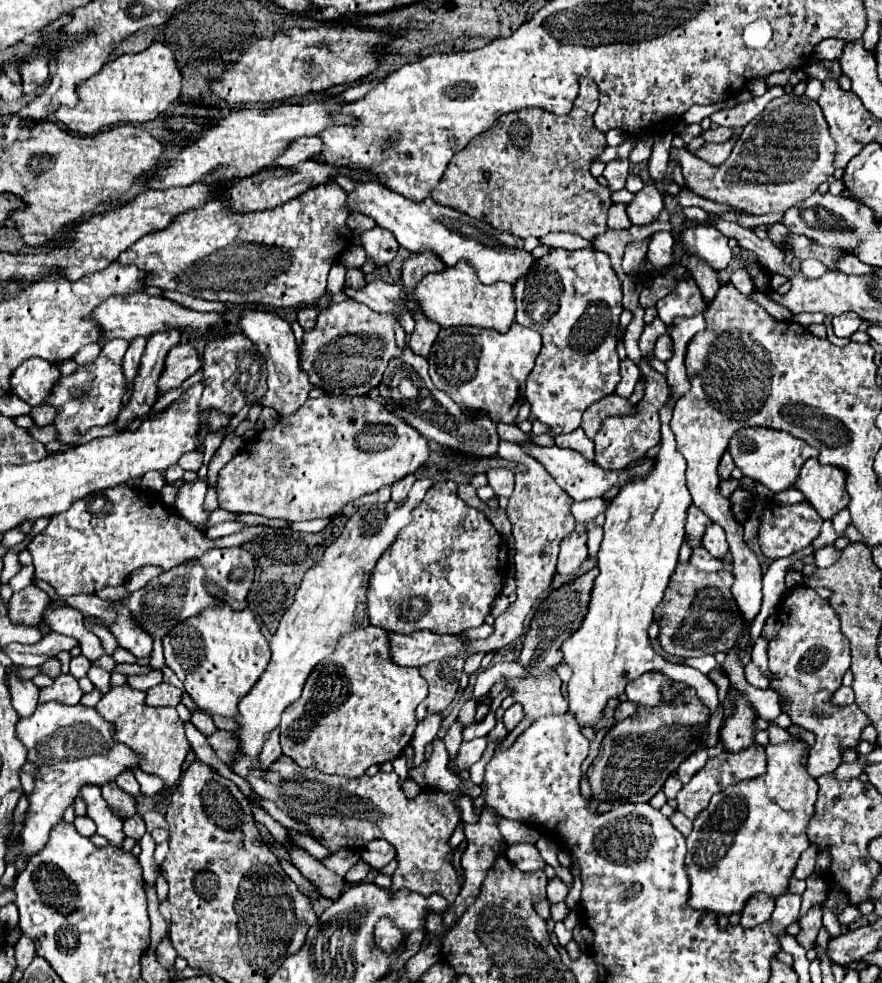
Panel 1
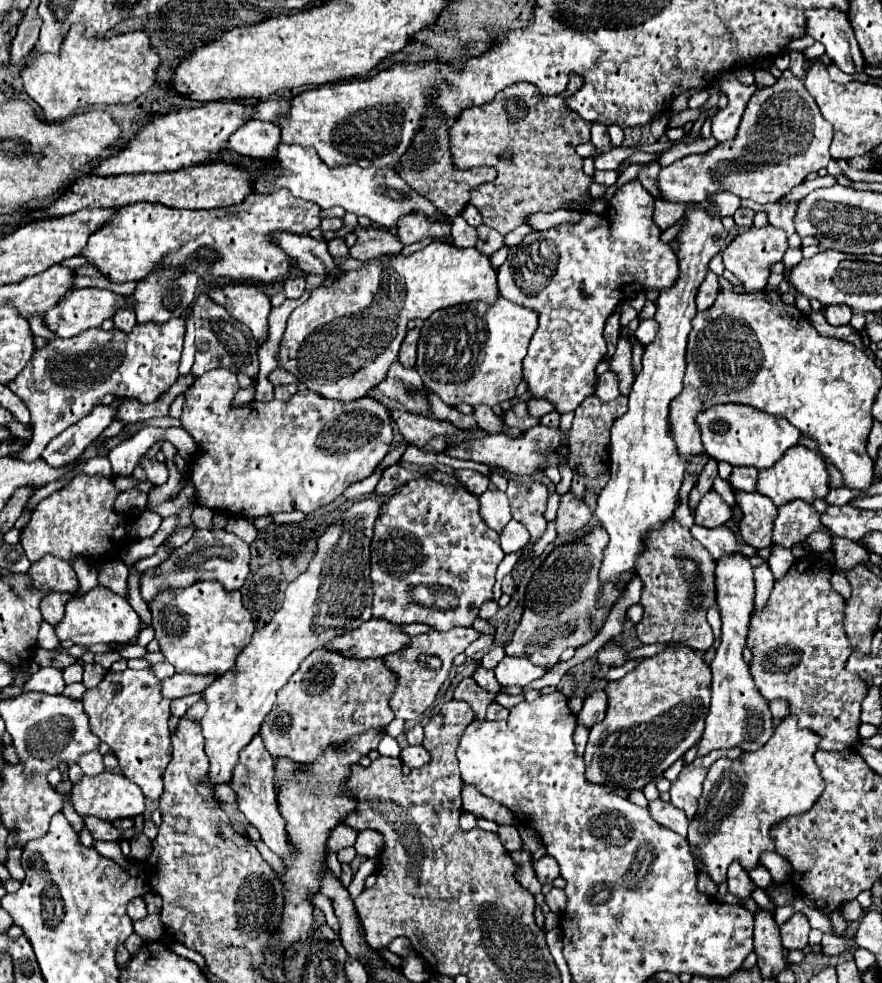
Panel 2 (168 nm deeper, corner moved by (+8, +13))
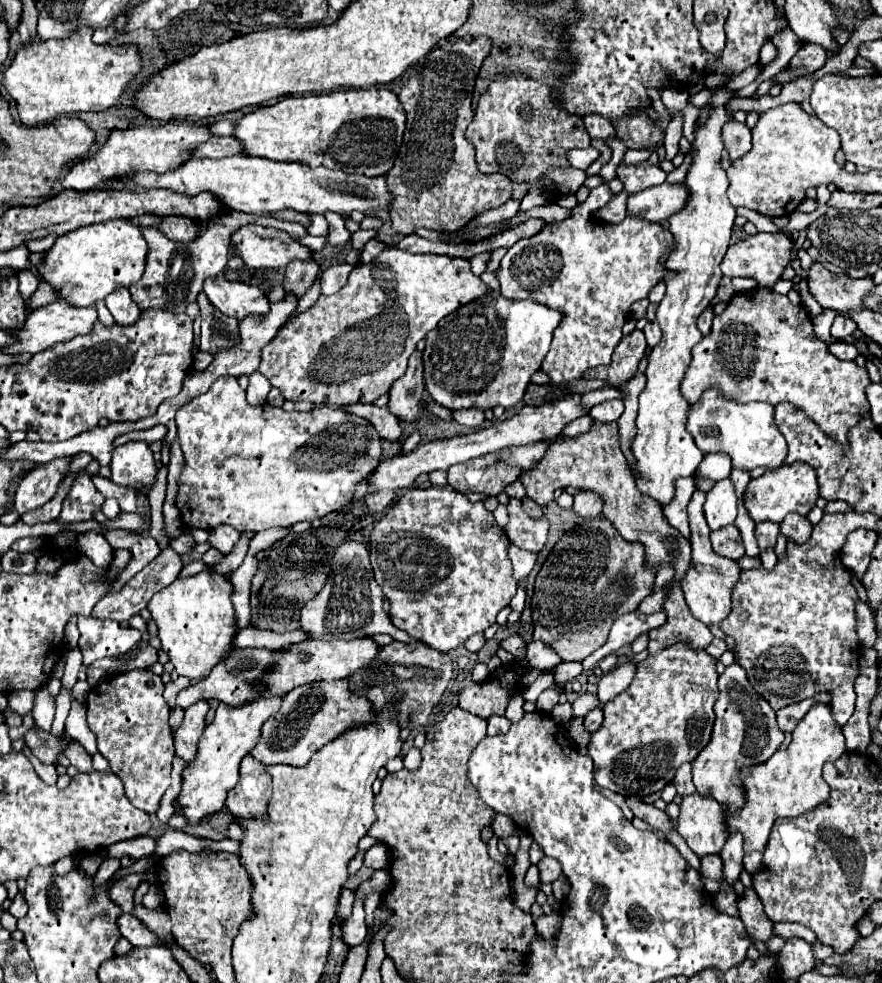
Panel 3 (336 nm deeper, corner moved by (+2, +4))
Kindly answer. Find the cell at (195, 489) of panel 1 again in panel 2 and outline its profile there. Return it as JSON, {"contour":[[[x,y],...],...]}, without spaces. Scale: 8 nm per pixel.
{"contour":[[[143,456],[143,458],[141,458],[141,466],[145,468],[147,478],[149,478],[151,482],[167,482],[169,470],[167,470],[165,464],[161,464],[161,462],[157,462],[157,460],[149,460],[149,458]]]}

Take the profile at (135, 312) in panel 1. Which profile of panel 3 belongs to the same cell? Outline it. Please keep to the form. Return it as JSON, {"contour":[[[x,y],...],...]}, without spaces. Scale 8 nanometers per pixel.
{"contour":[[[61,301],[49,303],[49,305],[39,307],[27,315],[25,323],[13,333],[15,343],[1,347],[1,353],[5,353],[5,355],[21,355],[21,353],[35,355],[59,341],[69,341],[77,335],[87,335],[93,329],[95,321],[97,321],[97,311],[93,305],[91,307],[69,307],[67,303],[61,303]]]}

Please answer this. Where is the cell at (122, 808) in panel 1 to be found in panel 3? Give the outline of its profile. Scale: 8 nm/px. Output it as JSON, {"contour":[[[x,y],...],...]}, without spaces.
{"contour":[[[69,739],[67,747],[65,747],[65,757],[71,761],[71,765],[75,765],[81,773],[87,773],[93,769],[93,763],[91,763],[91,757],[87,755],[87,751],[75,741],[75,739]]]}

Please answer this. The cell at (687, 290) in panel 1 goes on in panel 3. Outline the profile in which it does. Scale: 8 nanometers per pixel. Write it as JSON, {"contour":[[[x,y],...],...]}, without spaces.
{"contour":[[[607,185],[595,187],[587,197],[589,201],[577,205],[567,219],[545,225],[529,239],[519,239],[497,269],[501,295],[509,299],[529,299],[533,295],[539,303],[563,315],[541,365],[553,383],[579,379],[585,369],[611,363],[631,305],[645,299],[651,287],[665,275],[673,275],[659,263],[667,245],[673,247],[673,235],[661,229],[659,223],[645,223],[641,219],[625,219],[619,225],[597,221],[593,211],[601,209],[609,197]]]}

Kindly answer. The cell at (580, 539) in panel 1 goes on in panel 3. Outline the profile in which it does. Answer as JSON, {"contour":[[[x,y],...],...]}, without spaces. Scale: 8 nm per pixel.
{"contour":[[[577,491],[575,493],[575,503],[573,503],[573,509],[577,513],[579,519],[595,519],[601,515],[601,509],[603,509],[603,499],[601,495],[597,495],[595,491]]]}

